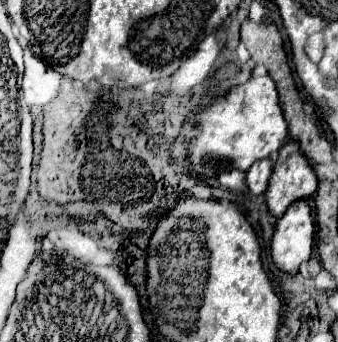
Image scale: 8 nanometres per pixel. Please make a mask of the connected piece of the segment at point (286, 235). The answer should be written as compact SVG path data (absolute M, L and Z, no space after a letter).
M307 200L293 202L279 218L271 238L271 258L287 274L297 274L299 266L311 258L315 240L313 210Z

